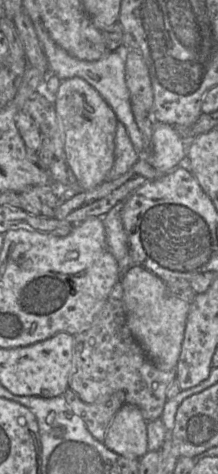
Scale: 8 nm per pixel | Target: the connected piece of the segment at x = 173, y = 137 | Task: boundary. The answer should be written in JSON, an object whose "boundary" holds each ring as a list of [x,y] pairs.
{"boundary":[[[153,123],[153,142],[146,155],[148,163],[160,174],[165,174],[179,166],[187,153],[189,141],[185,141],[175,128],[166,123]]]}

